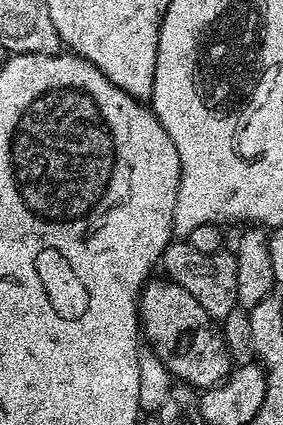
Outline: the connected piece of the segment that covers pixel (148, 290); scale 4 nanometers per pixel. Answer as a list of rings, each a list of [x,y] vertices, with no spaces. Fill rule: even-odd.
[[[150,280],[145,283],[141,290],[141,300],[137,303],[137,312],[139,315],[139,330],[149,341],[148,349],[157,355],[157,358],[166,366],[172,377],[178,383],[194,388],[208,388],[218,386],[229,378],[235,363],[229,357],[229,349],[225,343],[225,337],[221,335],[220,329],[215,328],[215,319],[207,316],[203,308],[199,305],[199,300],[187,292],[187,288],[179,288],[179,284],[162,280]]]

